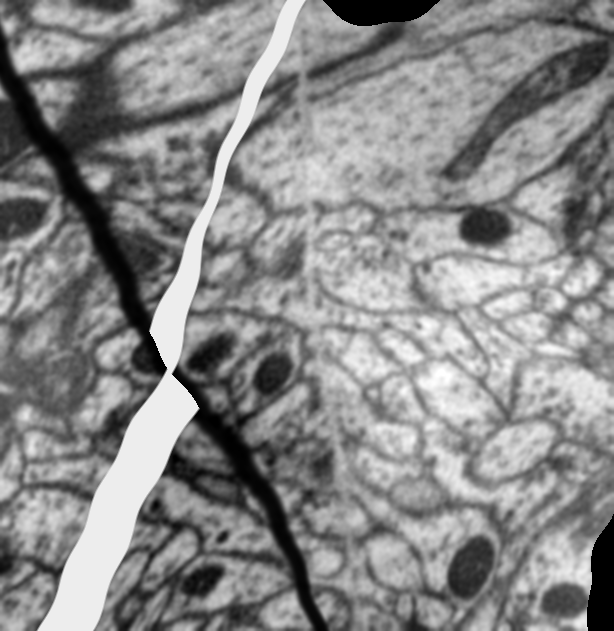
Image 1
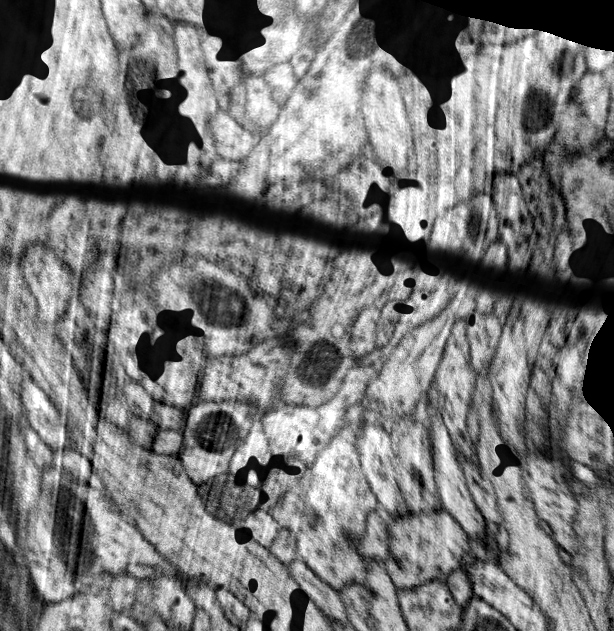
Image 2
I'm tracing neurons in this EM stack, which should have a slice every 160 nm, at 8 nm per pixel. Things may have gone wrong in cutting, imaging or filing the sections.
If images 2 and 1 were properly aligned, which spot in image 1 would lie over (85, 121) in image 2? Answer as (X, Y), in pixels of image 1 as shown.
(445, 177)

